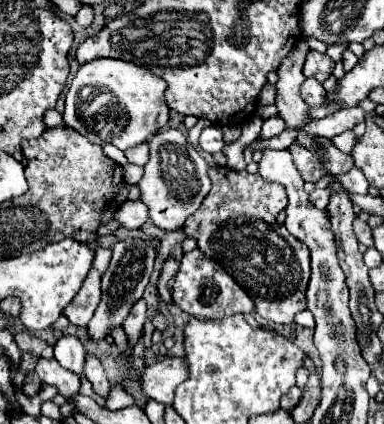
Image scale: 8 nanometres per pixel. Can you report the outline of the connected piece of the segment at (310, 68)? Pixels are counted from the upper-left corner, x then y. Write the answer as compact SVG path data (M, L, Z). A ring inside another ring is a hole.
M309 51L307 59L305 59L305 67L303 73L305 77L313 77L319 83L323 83L331 73L333 73L333 61L325 55L325 53L317 53L317 51Z

